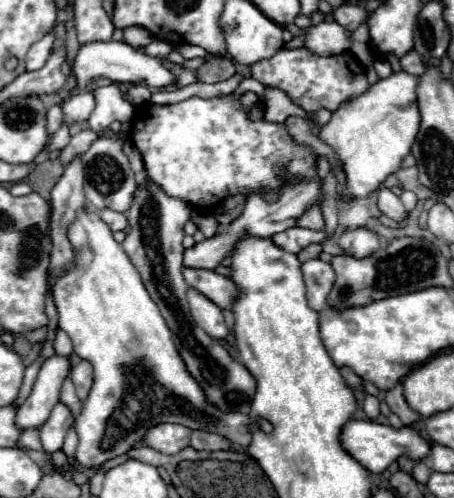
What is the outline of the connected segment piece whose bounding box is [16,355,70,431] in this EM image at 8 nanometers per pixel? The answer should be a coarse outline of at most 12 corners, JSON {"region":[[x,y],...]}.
{"region":[[42,363],[30,397],[18,407],[20,431],[40,429],[60,401],[70,363]]}

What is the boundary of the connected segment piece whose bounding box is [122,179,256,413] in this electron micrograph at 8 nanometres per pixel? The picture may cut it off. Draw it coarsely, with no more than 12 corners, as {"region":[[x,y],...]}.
{"region":[[148,179],[122,247],[208,403],[248,413],[254,377],[190,317],[188,203]]}

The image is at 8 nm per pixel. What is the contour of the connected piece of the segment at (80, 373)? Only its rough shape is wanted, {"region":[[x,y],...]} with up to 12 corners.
{"region":[[88,361],[72,367],[72,381],[80,401],[86,401],[92,387]]}

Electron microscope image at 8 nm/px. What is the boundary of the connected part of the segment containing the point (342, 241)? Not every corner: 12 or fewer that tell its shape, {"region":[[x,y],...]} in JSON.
{"region":[[368,229],[338,233],[346,255],[364,259],[380,249],[378,235]]}

